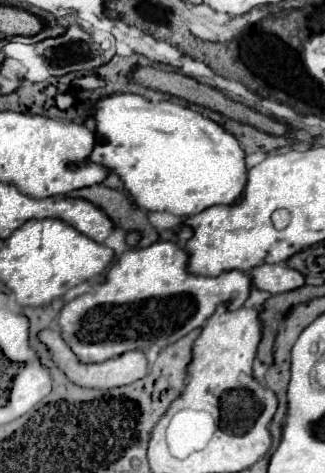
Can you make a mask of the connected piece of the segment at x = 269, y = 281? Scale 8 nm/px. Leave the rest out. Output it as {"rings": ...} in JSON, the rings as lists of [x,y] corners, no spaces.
{"rings":[[[259,265],[251,269],[251,283],[253,287],[267,291],[271,295],[275,293],[285,293],[301,287],[305,283],[303,275],[295,269],[289,269],[287,265]]]}

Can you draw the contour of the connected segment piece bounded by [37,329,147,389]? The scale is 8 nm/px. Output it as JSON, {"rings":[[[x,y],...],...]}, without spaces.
{"rings":[[[43,329],[37,333],[37,339],[41,343],[47,345],[51,359],[55,361],[55,365],[67,375],[67,379],[79,387],[87,387],[87,389],[113,389],[113,387],[121,387],[121,385],[129,385],[141,377],[147,375],[147,359],[143,355],[143,351],[133,351],[133,353],[123,353],[121,357],[113,359],[113,361],[105,361],[101,365],[81,365],[77,361],[77,357],[73,357],[73,353],[69,353],[69,349],[65,349],[65,341],[61,341],[61,335],[55,329]]]}

